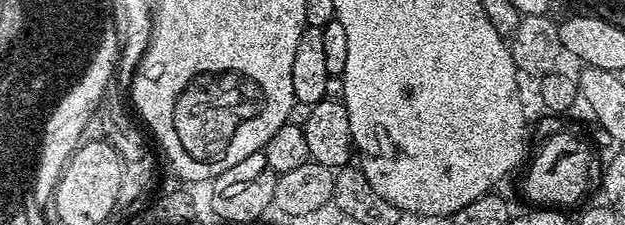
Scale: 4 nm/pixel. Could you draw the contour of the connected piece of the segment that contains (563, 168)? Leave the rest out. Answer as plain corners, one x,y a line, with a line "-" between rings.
553,135
537,151
537,156
527,163
525,195
533,205
548,205
553,209
569,209
589,191
593,183
593,170
597,163
589,147
577,135

